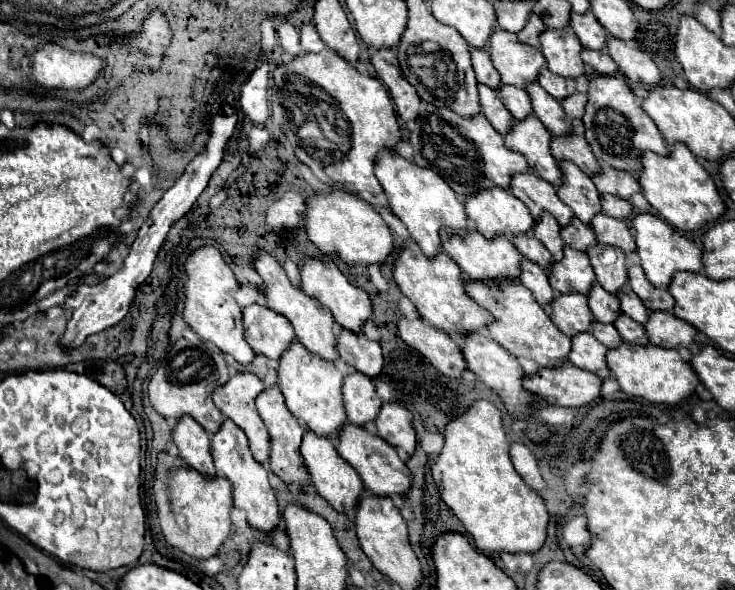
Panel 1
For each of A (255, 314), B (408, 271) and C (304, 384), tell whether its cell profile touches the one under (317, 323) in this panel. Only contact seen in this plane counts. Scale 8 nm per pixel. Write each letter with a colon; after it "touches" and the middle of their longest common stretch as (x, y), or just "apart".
A: touches (286, 319)
B: apart
C: touches (314, 355)

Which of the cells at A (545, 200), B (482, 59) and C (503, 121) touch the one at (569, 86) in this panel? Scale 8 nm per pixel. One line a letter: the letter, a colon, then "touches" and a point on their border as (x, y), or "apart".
A: apart
B: apart
C: apart

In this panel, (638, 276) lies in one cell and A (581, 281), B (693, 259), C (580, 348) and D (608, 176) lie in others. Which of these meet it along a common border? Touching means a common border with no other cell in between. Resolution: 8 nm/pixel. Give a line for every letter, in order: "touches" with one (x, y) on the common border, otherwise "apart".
A: apart
B: touches (649, 280)
C: apart
D: apart

